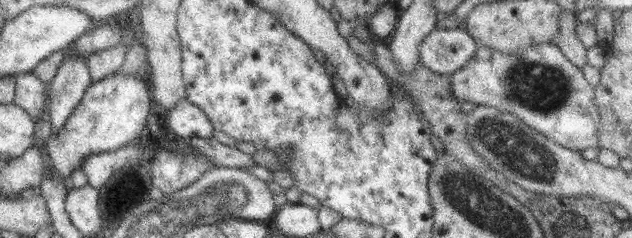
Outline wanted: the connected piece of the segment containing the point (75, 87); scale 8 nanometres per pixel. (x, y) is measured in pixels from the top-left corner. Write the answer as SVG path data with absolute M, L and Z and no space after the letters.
M65 56L50 82L49 128L52 134L63 129L71 112L79 105L85 89L92 83L86 58Z

